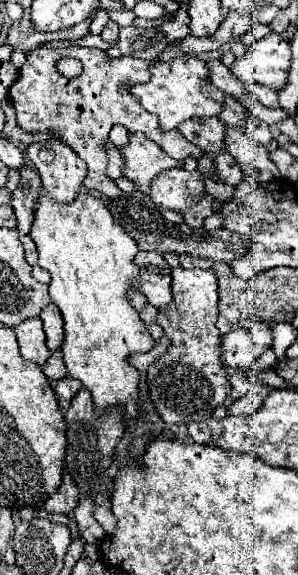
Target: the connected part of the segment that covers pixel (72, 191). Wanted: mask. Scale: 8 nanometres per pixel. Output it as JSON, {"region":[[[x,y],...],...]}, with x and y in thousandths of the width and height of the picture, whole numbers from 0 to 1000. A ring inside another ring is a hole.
{"region":[[[201,245],[107,249],[87,256],[94,277],[128,294],[141,325],[201,353],[242,353],[268,339],[289,308],[289,283]]]}

